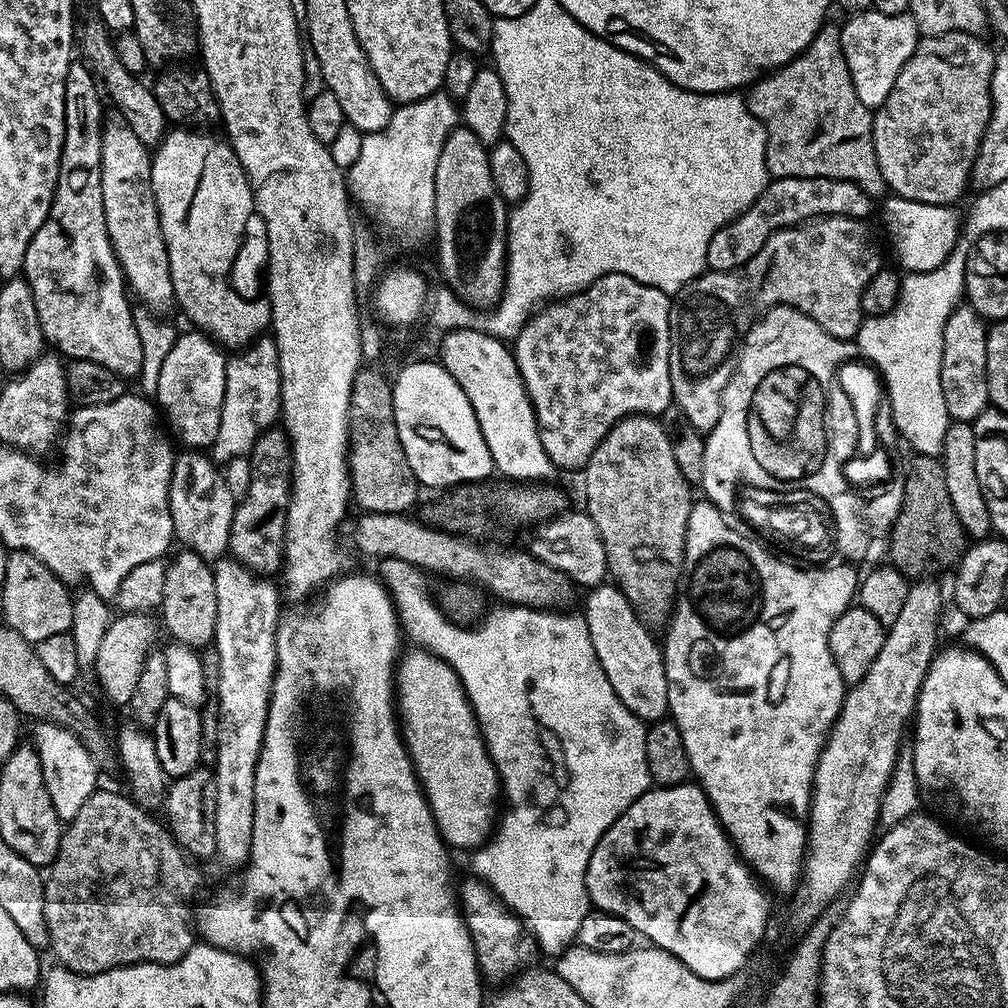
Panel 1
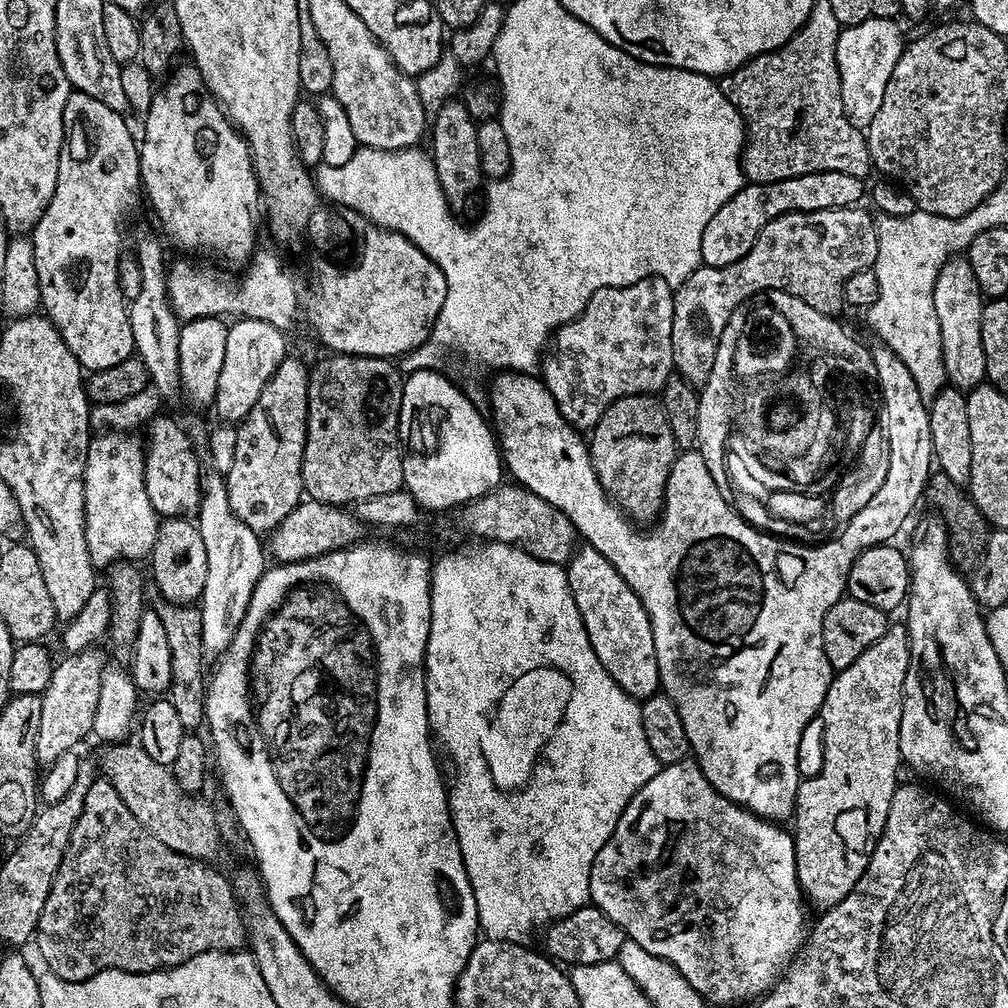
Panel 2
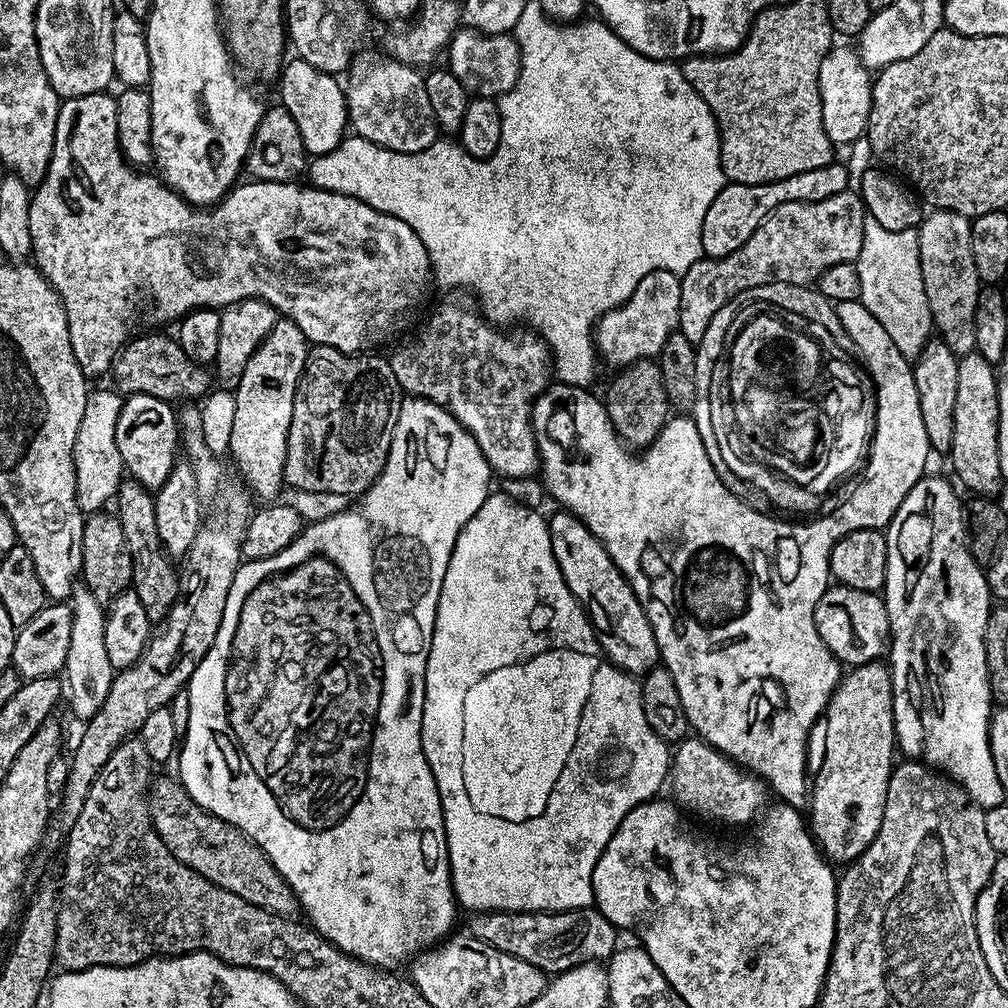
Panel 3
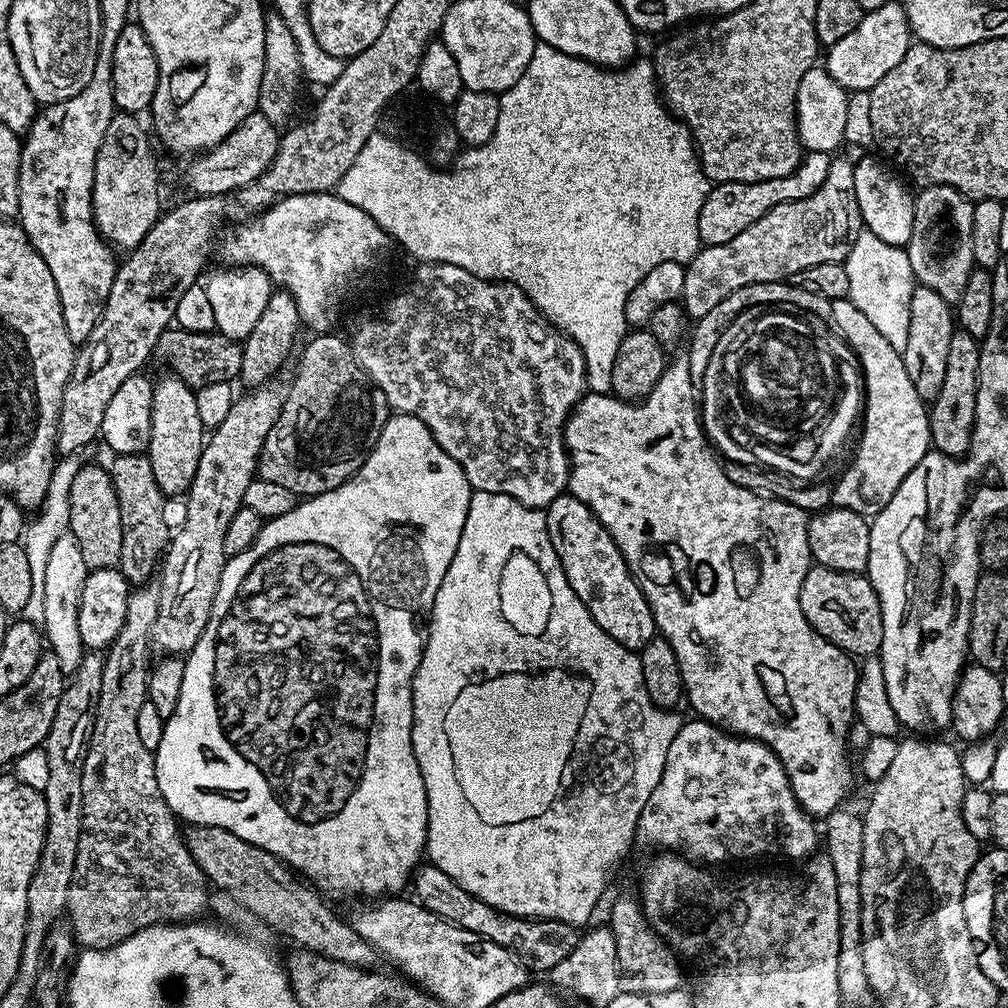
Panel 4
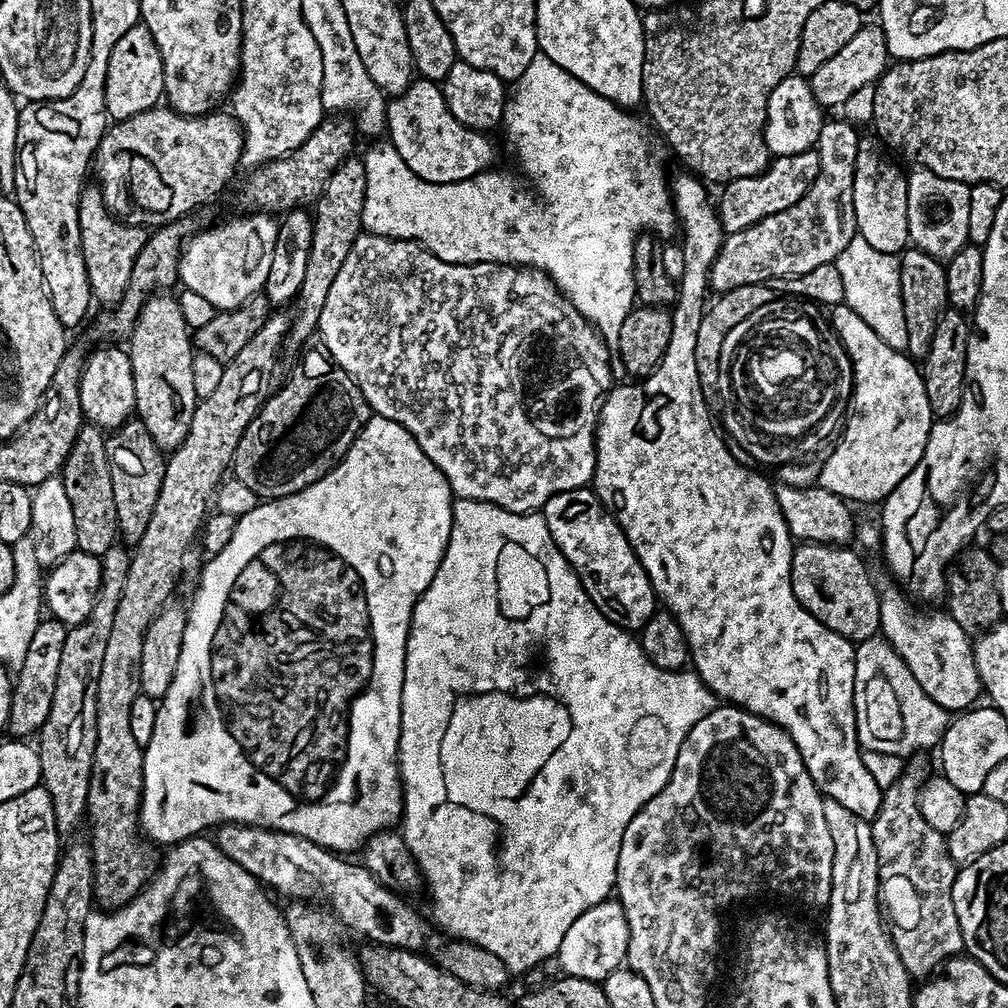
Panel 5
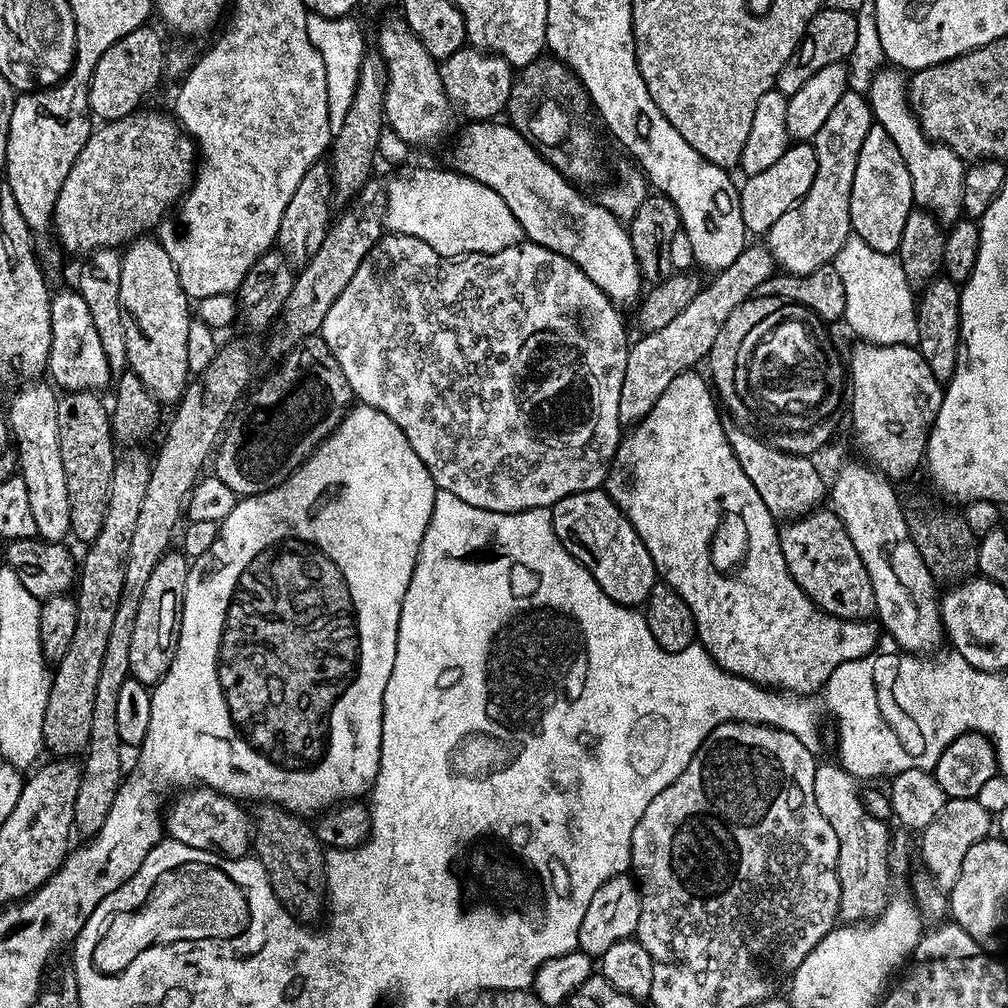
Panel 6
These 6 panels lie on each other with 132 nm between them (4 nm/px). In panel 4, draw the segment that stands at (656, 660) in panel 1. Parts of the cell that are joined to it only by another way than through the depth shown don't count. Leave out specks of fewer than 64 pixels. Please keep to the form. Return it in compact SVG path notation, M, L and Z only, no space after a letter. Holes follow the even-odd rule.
M565 494L554 498L546 509L551 548L560 559L562 570L578 598L590 610L594 622L610 634L615 643L630 650L645 648L657 635L656 620L652 617L644 591L636 585L632 571L626 566L614 538L602 522L578 497Z

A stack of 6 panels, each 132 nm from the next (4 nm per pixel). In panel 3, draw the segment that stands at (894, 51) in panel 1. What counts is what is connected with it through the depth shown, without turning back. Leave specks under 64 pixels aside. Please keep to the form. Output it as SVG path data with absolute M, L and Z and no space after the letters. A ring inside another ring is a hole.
M834 46L822 58L822 66L818 66L818 90L822 98L822 126L830 138L833 146L852 144L856 139L863 137L868 130L868 119L872 109L872 81L873 73L860 61L860 53L855 47L840 48Z

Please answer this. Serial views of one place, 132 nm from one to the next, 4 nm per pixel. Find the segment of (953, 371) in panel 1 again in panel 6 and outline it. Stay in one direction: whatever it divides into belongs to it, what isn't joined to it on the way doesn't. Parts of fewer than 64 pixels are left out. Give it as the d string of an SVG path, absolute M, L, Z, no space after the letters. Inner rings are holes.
M882 66L874 74L866 95L872 106L875 123L882 125L886 134L890 134L894 146L898 146L898 154L902 154L902 162L906 162L906 170L910 170L915 207L936 217L944 226L951 226L954 221L961 219L964 210L962 182L965 161L946 145L929 140L922 131L920 120L908 102L905 73L895 66Z

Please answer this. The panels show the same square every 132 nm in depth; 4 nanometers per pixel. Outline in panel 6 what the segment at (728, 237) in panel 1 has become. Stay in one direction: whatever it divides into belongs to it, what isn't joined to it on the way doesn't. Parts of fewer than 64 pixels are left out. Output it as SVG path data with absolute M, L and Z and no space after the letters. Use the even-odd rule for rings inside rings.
M796 142L789 146L774 162L774 166L762 170L762 174L754 174L747 177L739 189L740 209L742 210L742 222L748 227L749 233L767 234L770 226L786 214L794 205L799 204L800 200L810 190L814 182L814 174L818 170L818 158L816 157L815 147L808 142Z

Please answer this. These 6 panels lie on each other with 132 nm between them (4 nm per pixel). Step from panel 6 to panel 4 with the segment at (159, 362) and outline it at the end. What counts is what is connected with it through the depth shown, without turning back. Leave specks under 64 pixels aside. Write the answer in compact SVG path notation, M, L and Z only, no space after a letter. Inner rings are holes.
M171 374L165 380L156 380L152 390L152 409L150 410L150 442L146 455L154 470L155 481L165 497L172 498L187 493L198 471L198 458L202 458L206 430L202 418L198 418L196 394L188 385Z

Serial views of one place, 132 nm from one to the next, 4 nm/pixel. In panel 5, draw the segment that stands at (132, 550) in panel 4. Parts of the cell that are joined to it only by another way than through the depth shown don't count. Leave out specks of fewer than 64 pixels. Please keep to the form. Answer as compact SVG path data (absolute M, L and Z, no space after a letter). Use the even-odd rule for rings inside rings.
M138 418L130 419L120 428L113 429L107 435L106 442L118 534L125 545L135 546L146 532L147 523L150 522L150 517L156 509L167 461L163 451L150 437L145 424Z

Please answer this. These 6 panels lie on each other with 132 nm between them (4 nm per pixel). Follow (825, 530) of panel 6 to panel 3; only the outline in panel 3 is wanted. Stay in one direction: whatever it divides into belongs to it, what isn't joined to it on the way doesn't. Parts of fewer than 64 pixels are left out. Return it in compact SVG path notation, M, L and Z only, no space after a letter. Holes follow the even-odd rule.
M845 584L830 586L816 604L814 622L824 645L844 666L880 660L890 644L888 615L880 592L854 590Z

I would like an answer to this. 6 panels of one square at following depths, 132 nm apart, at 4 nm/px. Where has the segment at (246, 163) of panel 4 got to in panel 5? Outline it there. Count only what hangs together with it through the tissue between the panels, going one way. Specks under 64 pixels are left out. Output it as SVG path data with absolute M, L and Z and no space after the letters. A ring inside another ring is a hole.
M157 106L125 120L117 120L105 131L94 157L95 183L104 204L114 216L127 224L155 230L165 224L183 221L187 212L214 199L231 182L236 168L241 167L240 155L243 152L244 132L231 111L213 110L205 116L184 116L173 108Z

